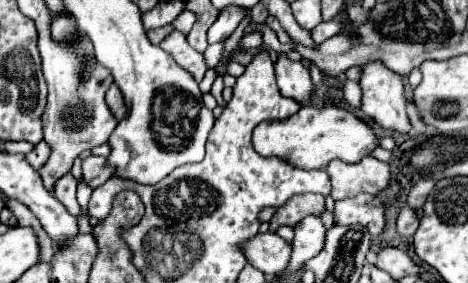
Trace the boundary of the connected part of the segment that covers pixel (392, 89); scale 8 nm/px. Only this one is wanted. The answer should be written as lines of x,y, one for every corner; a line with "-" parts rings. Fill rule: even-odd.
383,64
363,66
361,76
363,106
361,110
381,128
395,130
401,134
411,132
411,122
407,116
407,100
403,96
401,76
383,68

